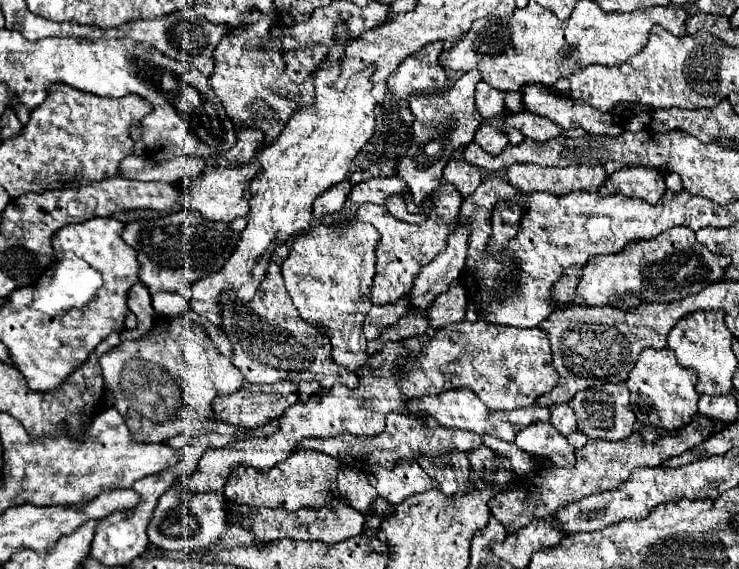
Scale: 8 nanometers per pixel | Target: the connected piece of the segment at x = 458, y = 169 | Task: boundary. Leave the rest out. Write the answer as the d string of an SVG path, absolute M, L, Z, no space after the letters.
M449 160L441 178L441 186L447 186L447 184L453 184L457 192L465 198L471 192L475 192L475 188L479 186L479 168L463 160Z

